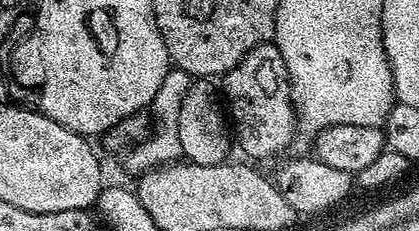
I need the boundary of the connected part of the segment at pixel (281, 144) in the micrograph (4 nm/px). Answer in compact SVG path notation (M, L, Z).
M274 42L249 50L249 54L245 54L245 58L241 58L241 62L237 62L237 66L222 77L221 92L229 105L234 143L245 155L252 156L247 157L252 161L267 160L285 151L291 139L297 136L295 105L291 102L291 79L285 58L281 58L281 50Z

